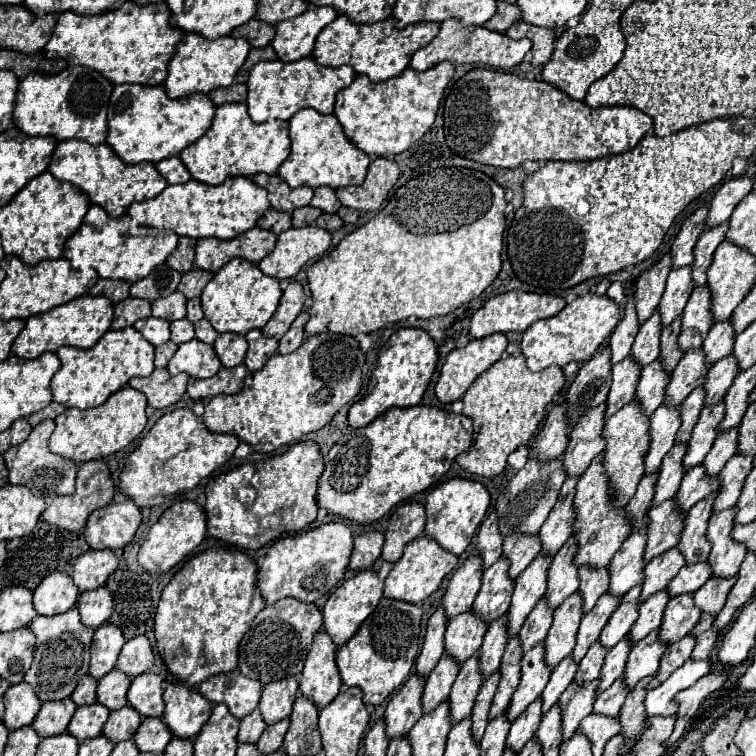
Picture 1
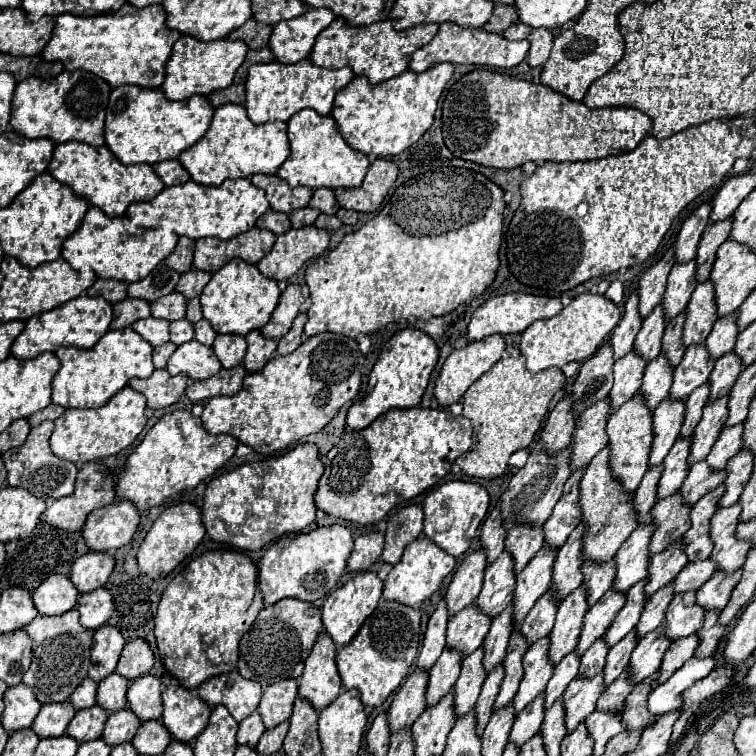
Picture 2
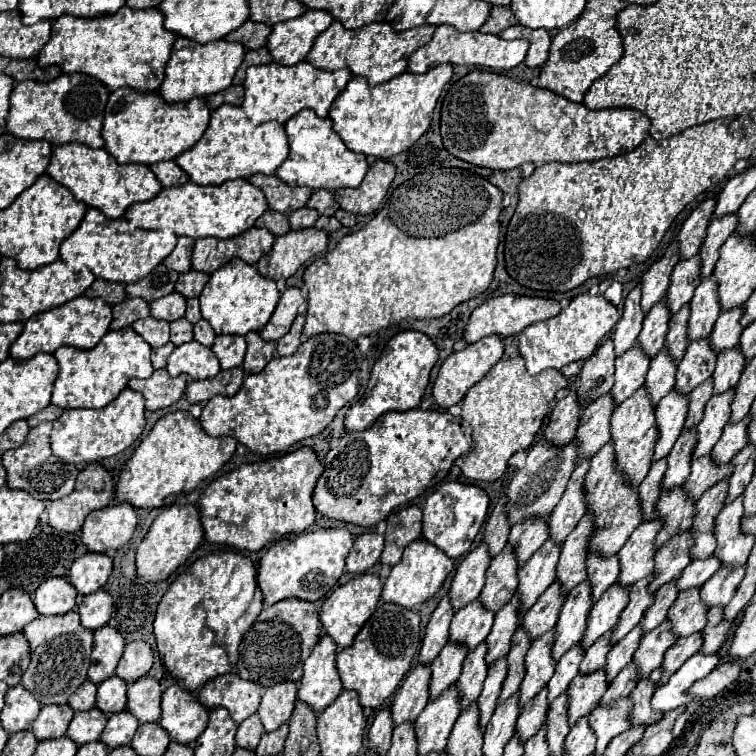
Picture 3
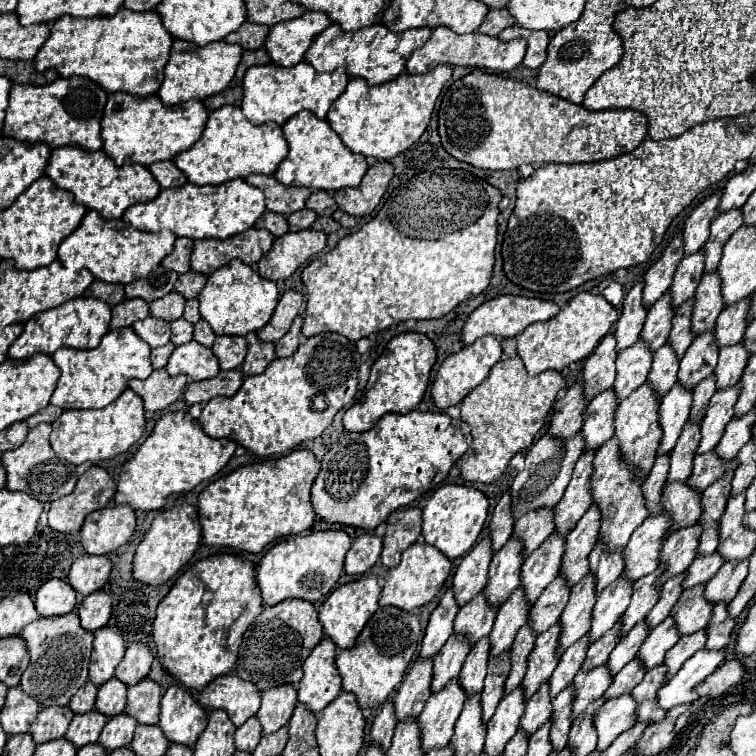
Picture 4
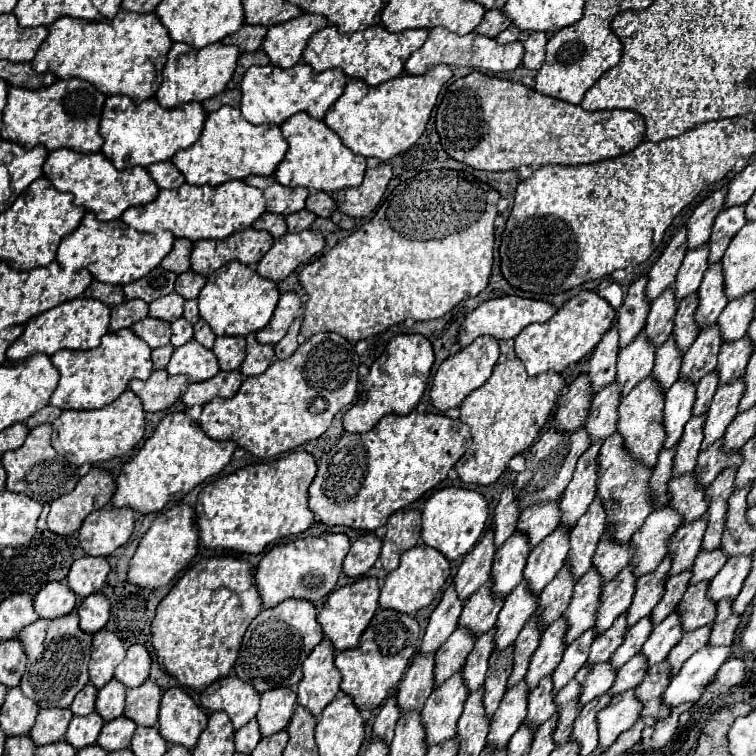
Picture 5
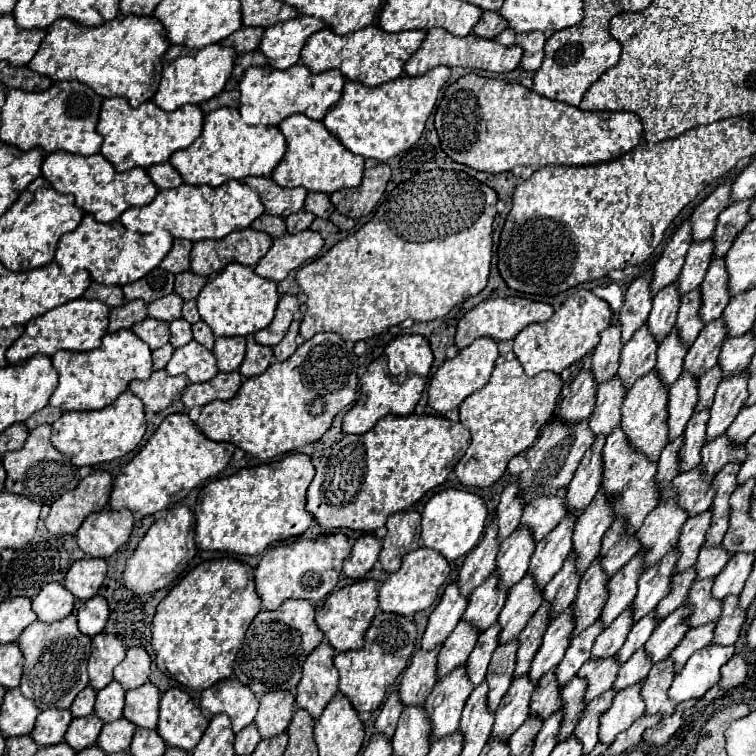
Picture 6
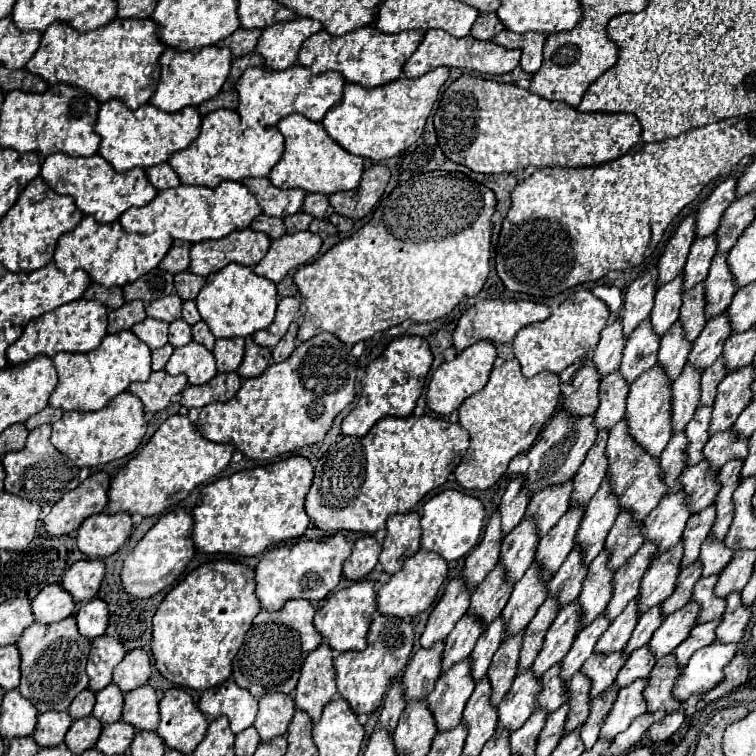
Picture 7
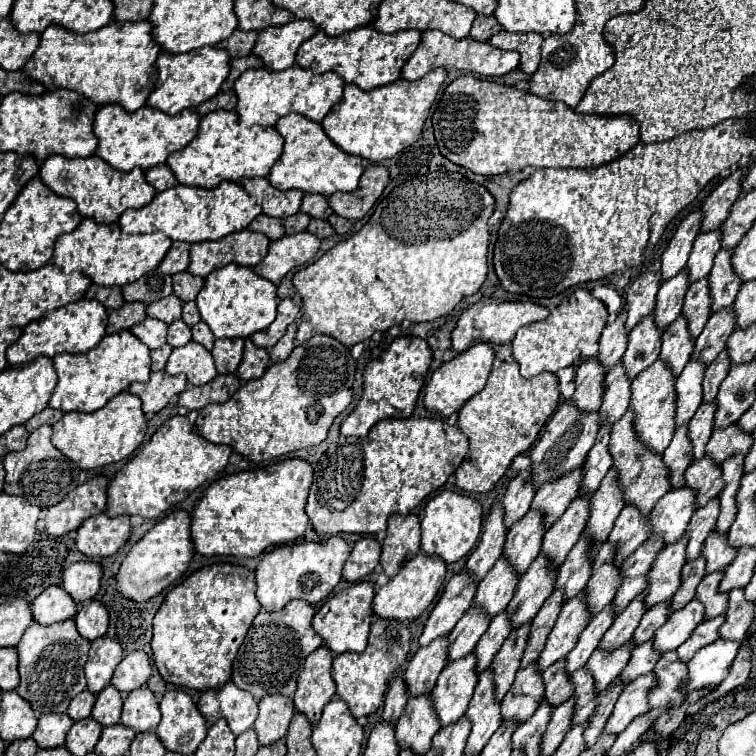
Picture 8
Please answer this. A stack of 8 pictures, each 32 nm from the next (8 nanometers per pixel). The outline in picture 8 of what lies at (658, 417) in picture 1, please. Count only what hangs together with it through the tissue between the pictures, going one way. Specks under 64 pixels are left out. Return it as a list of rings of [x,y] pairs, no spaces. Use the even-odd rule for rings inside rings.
[[[690,360],[684,368],[684,372],[676,380],[676,392],[678,392],[678,406],[676,406],[676,424],[688,422],[698,406],[702,404],[702,378],[704,378],[704,364],[700,360]]]

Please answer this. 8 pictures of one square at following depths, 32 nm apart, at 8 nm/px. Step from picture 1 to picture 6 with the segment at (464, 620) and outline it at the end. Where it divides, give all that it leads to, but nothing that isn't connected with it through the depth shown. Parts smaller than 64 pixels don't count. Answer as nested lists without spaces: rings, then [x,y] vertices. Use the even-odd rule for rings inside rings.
[[[494,570],[494,574],[470,594],[470,604],[462,618],[478,626],[480,630],[486,630],[498,620],[506,596],[508,592],[500,592],[500,588],[496,588],[496,570]]]

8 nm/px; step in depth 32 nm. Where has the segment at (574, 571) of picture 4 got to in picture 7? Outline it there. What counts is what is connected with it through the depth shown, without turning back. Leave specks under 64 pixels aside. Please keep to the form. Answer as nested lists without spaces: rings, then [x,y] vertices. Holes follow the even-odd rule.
[[[606,476],[600,484],[600,490],[588,502],[584,520],[576,536],[576,544],[582,546],[586,564],[590,564],[592,558],[596,558],[604,548],[604,536],[608,536],[608,528],[612,528],[618,514],[620,508],[616,508],[616,496],[612,496],[612,488],[608,488]]]

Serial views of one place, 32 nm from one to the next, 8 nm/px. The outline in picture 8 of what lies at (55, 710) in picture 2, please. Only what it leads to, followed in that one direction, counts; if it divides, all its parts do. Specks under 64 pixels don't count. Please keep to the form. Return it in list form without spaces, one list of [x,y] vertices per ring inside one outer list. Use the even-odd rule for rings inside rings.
[[[42,714],[32,738],[36,740],[38,748],[58,748],[64,744],[70,726],[72,720],[68,714]]]

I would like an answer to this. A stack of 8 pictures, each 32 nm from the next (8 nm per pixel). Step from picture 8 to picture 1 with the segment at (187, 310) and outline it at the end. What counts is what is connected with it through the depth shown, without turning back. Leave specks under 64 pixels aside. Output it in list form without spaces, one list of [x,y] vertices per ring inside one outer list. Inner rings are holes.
[[[200,298],[188,300],[188,314],[186,314],[186,318],[188,318],[190,322],[198,322],[198,320],[204,318],[204,316],[202,316],[202,308],[200,308]]]

